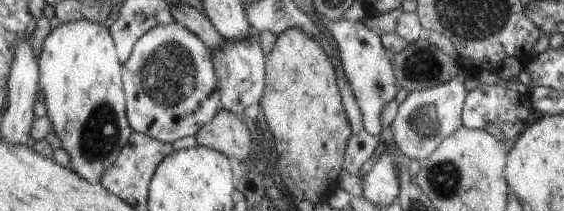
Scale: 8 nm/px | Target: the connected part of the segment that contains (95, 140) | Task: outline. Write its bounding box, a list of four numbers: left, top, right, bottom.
[40,18,132,183]

